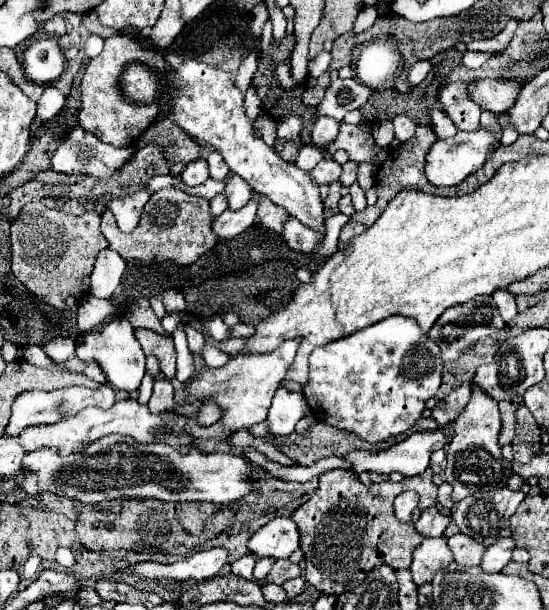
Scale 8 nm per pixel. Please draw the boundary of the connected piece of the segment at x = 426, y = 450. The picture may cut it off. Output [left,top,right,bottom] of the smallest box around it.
[343,429,449,477]

